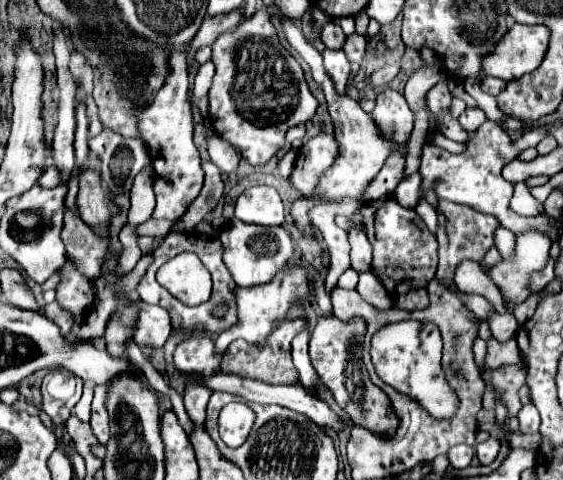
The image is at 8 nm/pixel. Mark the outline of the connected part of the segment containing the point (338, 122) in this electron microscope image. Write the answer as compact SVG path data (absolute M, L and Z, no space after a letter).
M285 21L283 25L283 31L285 31L285 37L287 41L299 51L299 55L307 61L307 65L311 67L311 73L313 73L313 79L323 87L325 91L325 99L329 103L329 115L333 119L333 135L335 135L335 141L339 145L339 153L335 157L335 163L325 169L317 181L317 193L327 201L339 201L339 199L345 199L345 197L351 197L351 199L357 199L357 201L363 201L363 195L365 195L365 189L373 183L373 179L377 177L377 173L381 171L381 167L385 165L387 157L393 155L393 153L401 153L401 155L407 155L407 143L397 143L397 141L391 141L387 135L383 135L383 131L379 129L379 125L373 121L373 117L369 113L365 113L359 105L359 101L355 99L349 99L349 97L339 97L333 89L333 83L329 81L325 69L323 69L323 59L321 59L321 53L311 47L303 35L303 31L299 27L295 27L291 21Z

